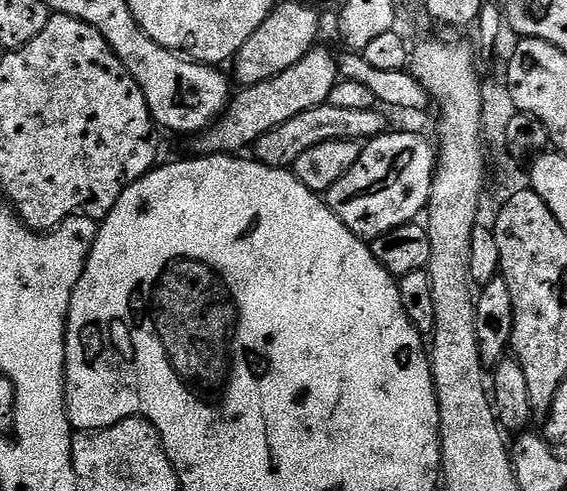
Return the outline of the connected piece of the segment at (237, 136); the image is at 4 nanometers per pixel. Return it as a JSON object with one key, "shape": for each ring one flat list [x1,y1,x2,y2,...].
{"shape":[[322,47,311,49,296,65,289,67,289,71,273,75,273,79,265,79,265,83,240,88,232,96,223,116,216,119,210,129,204,129,194,138,194,152,199,155,242,154,242,149,246,145,247,148,254,146,255,140,265,135,265,131,281,127,281,123,293,119,293,115,301,115,301,111,313,111,313,107,328,104,338,80,340,76,336,54]]}

